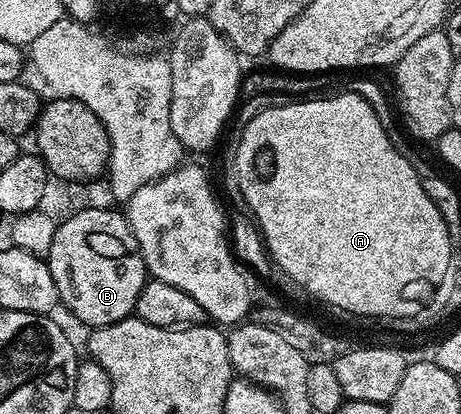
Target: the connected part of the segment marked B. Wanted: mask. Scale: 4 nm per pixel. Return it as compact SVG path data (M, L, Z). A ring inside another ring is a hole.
M84 209L75 215L69 215L57 224L55 235L52 237L51 253L48 258L50 272L52 273L52 281L56 281L56 289L58 290L58 298L61 306L67 307L76 318L82 323L87 323L87 328L107 327L108 325L116 325L116 321L124 321L134 315L134 306L140 297L140 289L144 289L144 285L148 281L148 272L144 265L144 257L140 253L140 249L136 245L136 237L130 228L130 222L127 221L125 214L121 210L115 209Z

